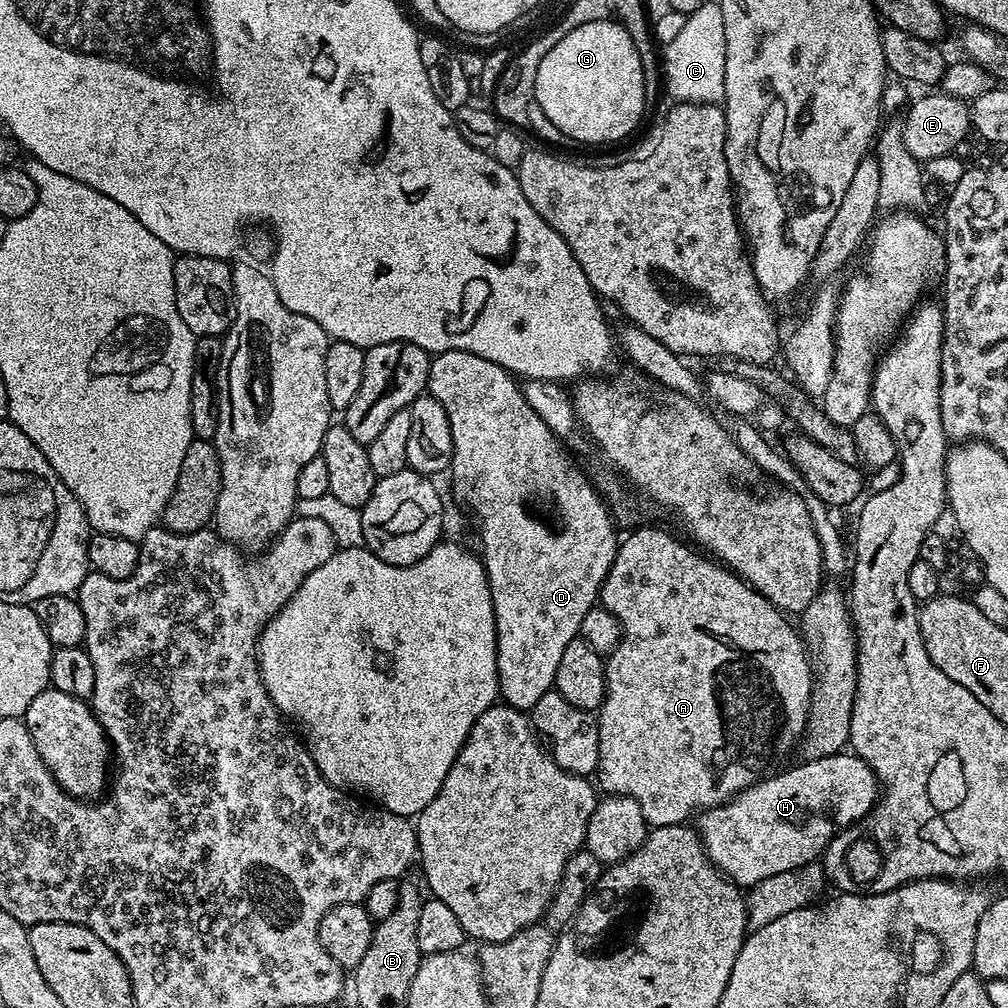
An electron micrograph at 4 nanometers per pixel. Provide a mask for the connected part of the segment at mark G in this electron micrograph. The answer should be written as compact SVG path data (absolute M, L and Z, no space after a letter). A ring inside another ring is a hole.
M591 20L574 30L570 30L570 34L566 34L566 38L562 38L562 42L558 42L558 46L550 46L546 58L542 58L542 66L538 66L535 107L540 108L542 114L546 114L546 118L550 118L550 122L554 122L554 126L558 126L558 130L562 130L562 134L569 136L577 145L612 144L615 140L626 139L639 126L640 119L644 116L644 103L646 103L644 71L642 70L642 62L640 61L640 52L634 46L630 34L622 25L616 23L615 20Z

